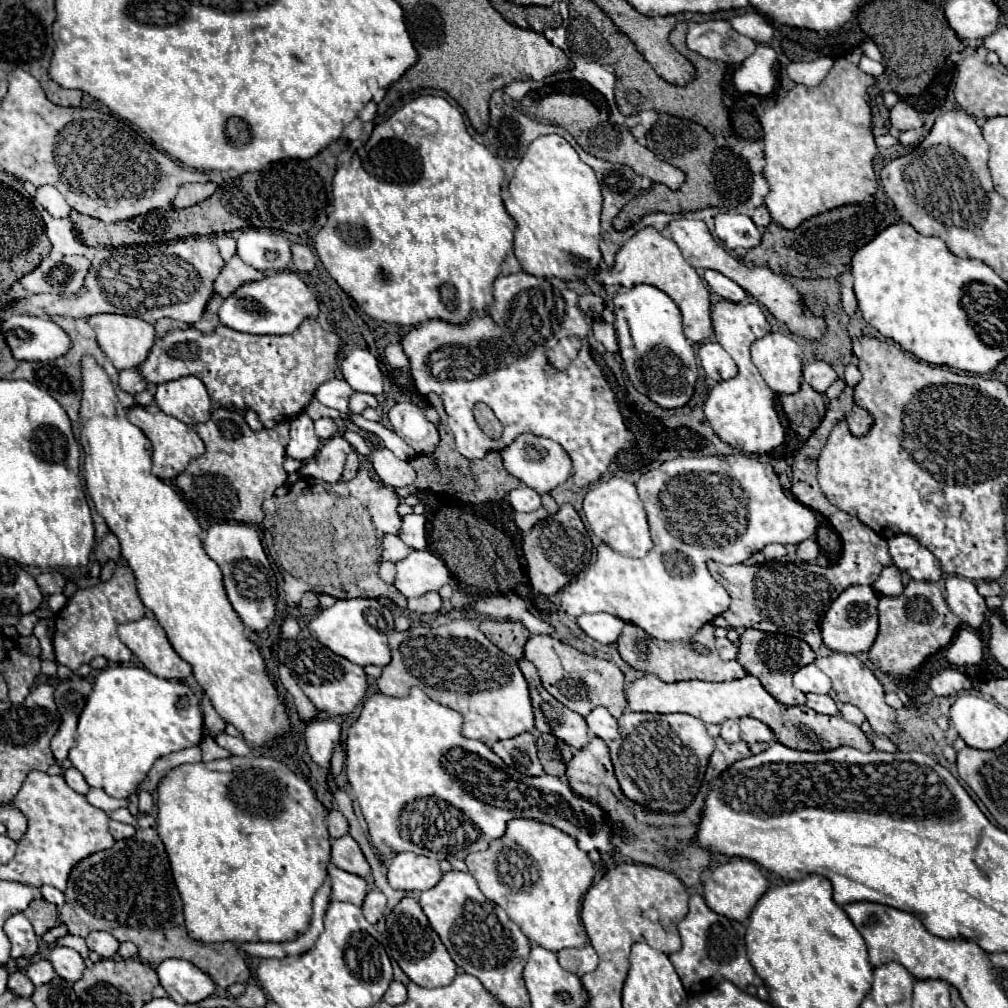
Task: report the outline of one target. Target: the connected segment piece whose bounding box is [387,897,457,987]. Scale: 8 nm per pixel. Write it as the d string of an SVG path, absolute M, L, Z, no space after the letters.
M403 897L395 905L395 909L387 917L387 931L391 933L393 941L397 943L399 951L401 951L399 967L405 971L405 975L413 983L417 983L421 987L443 987L443 985L453 981L453 977L457 975L457 965L449 957L449 953L445 949L445 945L441 943L439 935L429 925L429 921L427 921L427 917L425 917L417 899Z

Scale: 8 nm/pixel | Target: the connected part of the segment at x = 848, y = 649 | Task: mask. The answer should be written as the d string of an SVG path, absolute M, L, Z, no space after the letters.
M851 585L847 587L829 607L825 613L821 633L823 633L823 643L831 651L839 653L859 653L859 651L869 651L877 637L877 593L869 585Z

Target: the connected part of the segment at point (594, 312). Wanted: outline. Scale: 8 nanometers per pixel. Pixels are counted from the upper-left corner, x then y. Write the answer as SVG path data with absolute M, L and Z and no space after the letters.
M587 293L587 295L579 297L579 307L581 307L581 311L583 311L587 317L599 319L599 317L601 317L601 311L603 311L603 307L605 307L605 303L603 303L603 299L601 299L599 295Z

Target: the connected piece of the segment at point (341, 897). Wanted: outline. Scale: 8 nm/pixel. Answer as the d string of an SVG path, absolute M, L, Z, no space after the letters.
M335 865L327 867L331 879L331 899L333 901L349 901L357 907L363 903L367 895L367 883L363 877L337 869Z

